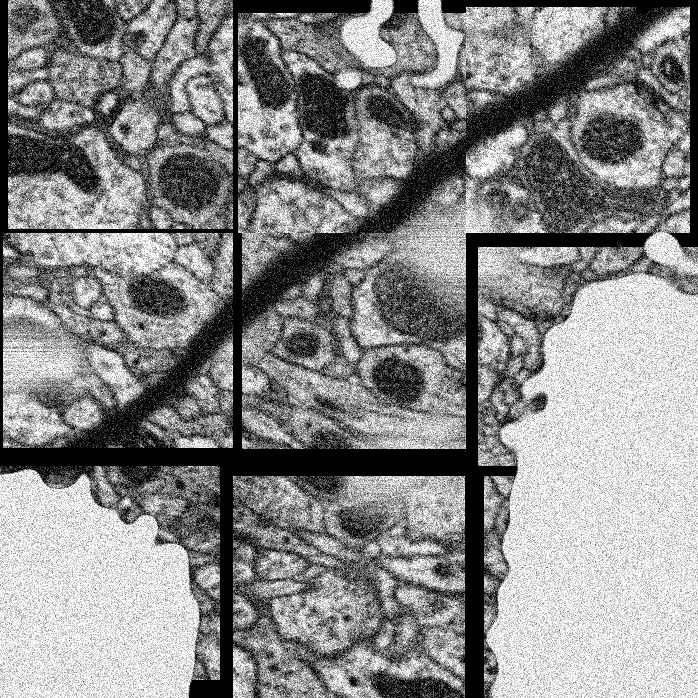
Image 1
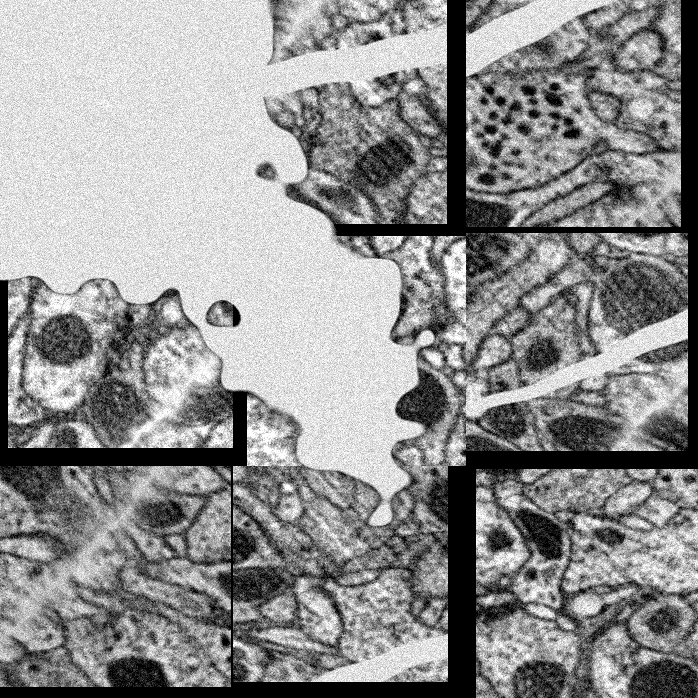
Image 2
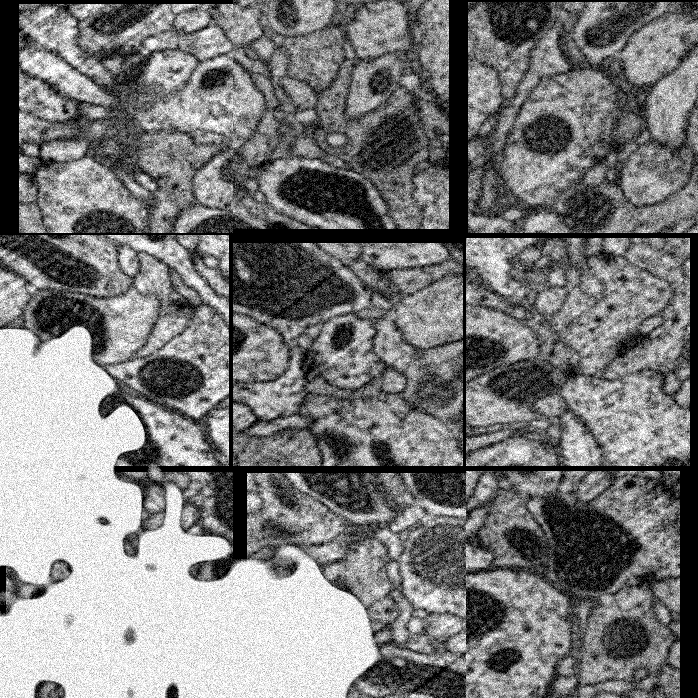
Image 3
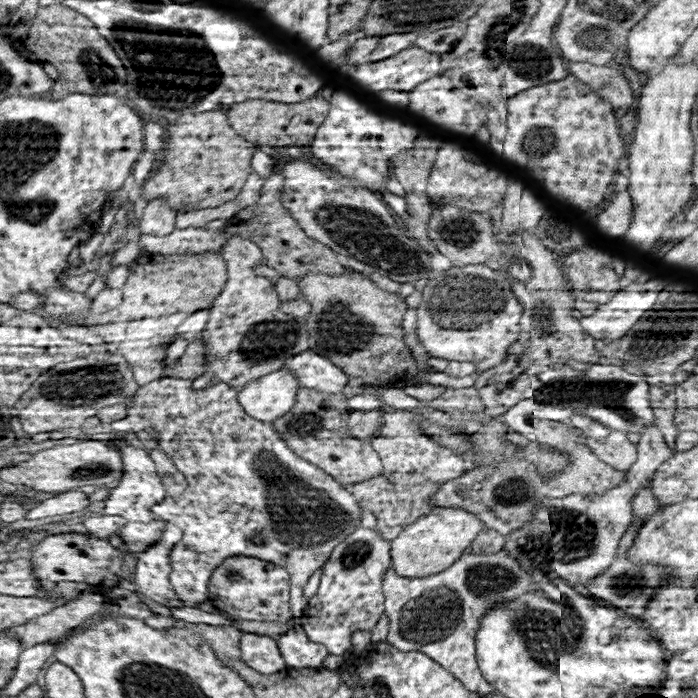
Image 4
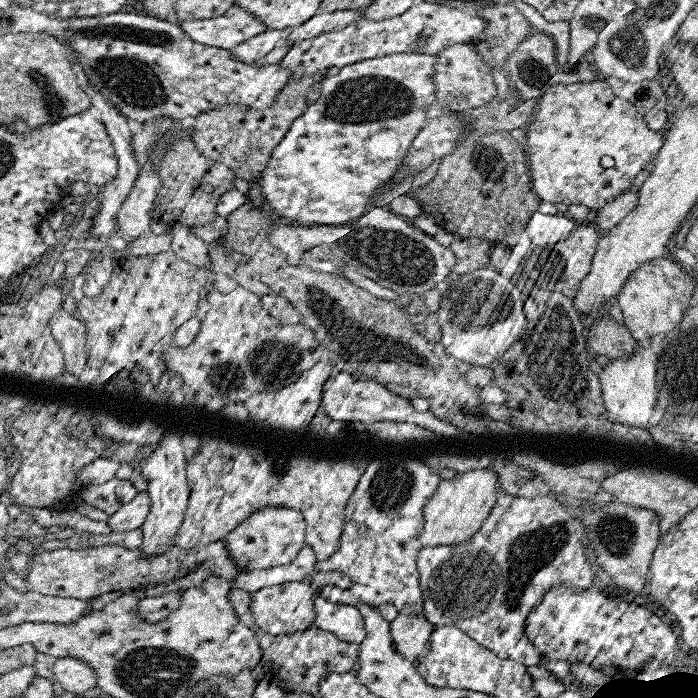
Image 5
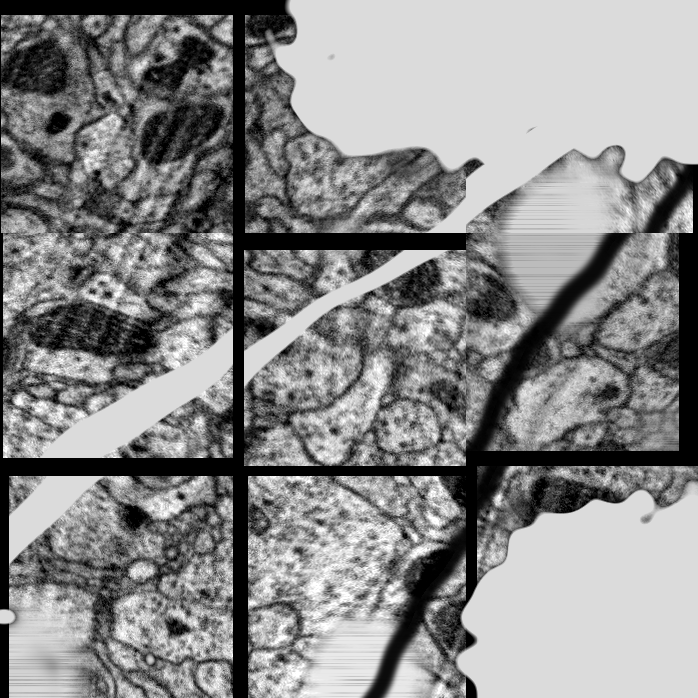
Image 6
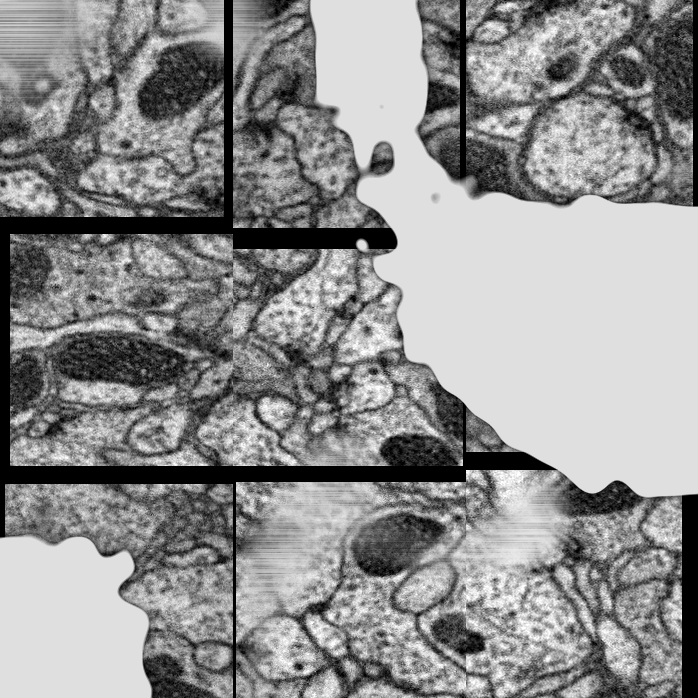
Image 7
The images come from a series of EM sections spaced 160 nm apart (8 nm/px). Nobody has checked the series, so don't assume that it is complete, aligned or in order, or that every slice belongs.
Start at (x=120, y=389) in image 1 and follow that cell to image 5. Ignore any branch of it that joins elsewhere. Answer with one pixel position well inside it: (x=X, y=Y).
(x=164, y=465)

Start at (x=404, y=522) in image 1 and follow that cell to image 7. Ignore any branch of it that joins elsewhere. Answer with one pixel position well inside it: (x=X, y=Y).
(x=427, y=586)

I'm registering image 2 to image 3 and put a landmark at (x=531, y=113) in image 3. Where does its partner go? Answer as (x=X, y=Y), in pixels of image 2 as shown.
(x=57, y=310)

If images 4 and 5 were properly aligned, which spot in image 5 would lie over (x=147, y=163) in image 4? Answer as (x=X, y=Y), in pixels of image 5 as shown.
(x=115, y=175)

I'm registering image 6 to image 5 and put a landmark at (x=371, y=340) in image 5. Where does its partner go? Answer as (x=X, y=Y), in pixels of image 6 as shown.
(x=392, y=366)

